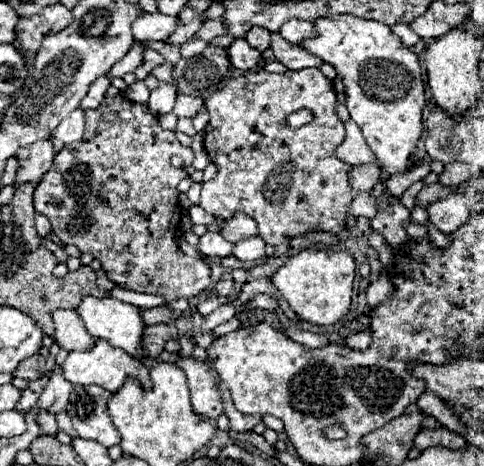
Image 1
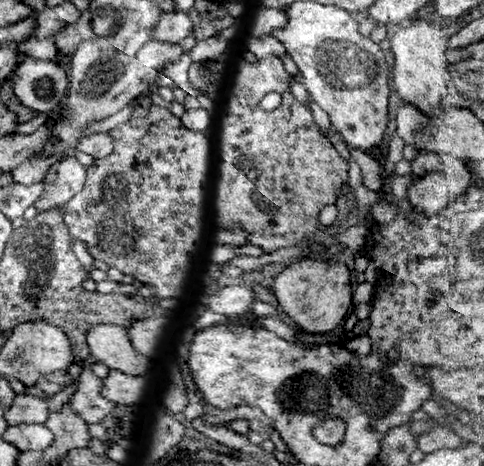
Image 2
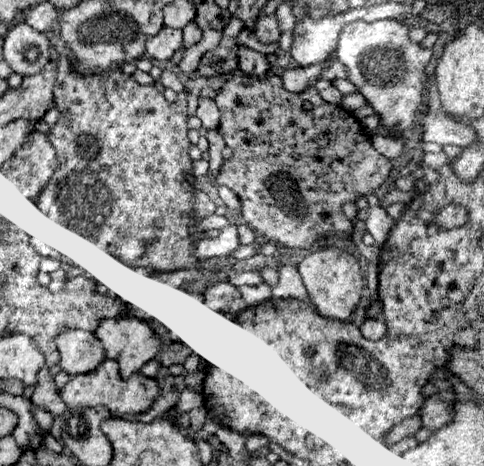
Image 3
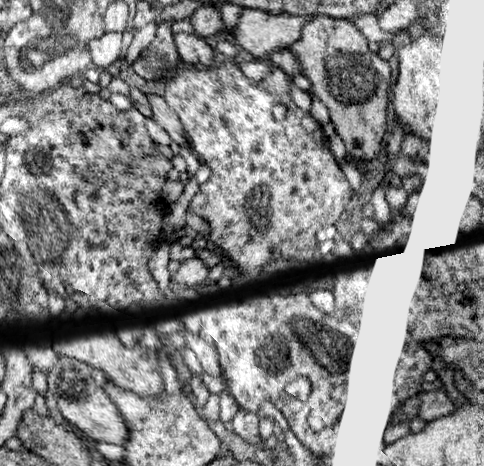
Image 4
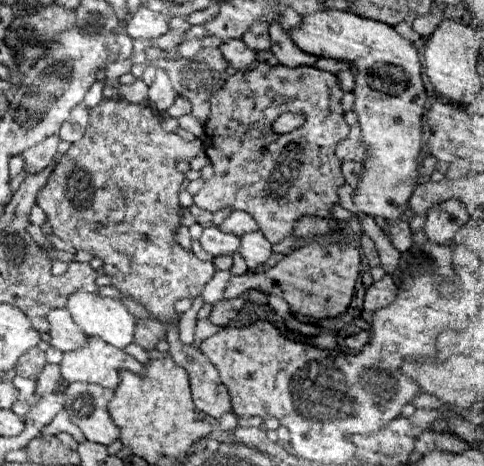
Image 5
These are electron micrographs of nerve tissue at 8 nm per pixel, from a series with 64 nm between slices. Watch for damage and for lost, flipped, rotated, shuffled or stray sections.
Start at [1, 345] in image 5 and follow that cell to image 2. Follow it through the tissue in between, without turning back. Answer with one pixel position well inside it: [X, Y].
[35, 348]

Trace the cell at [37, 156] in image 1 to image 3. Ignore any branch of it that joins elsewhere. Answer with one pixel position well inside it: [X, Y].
[27, 173]

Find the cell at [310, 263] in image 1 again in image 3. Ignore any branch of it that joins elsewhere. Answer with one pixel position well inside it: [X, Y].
[334, 279]

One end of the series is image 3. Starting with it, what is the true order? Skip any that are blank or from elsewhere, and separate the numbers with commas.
3, 4, 2, 1, 5

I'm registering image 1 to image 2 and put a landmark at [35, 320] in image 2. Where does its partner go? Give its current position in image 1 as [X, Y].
[10, 308]

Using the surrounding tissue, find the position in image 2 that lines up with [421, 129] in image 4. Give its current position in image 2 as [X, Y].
[423, 112]

